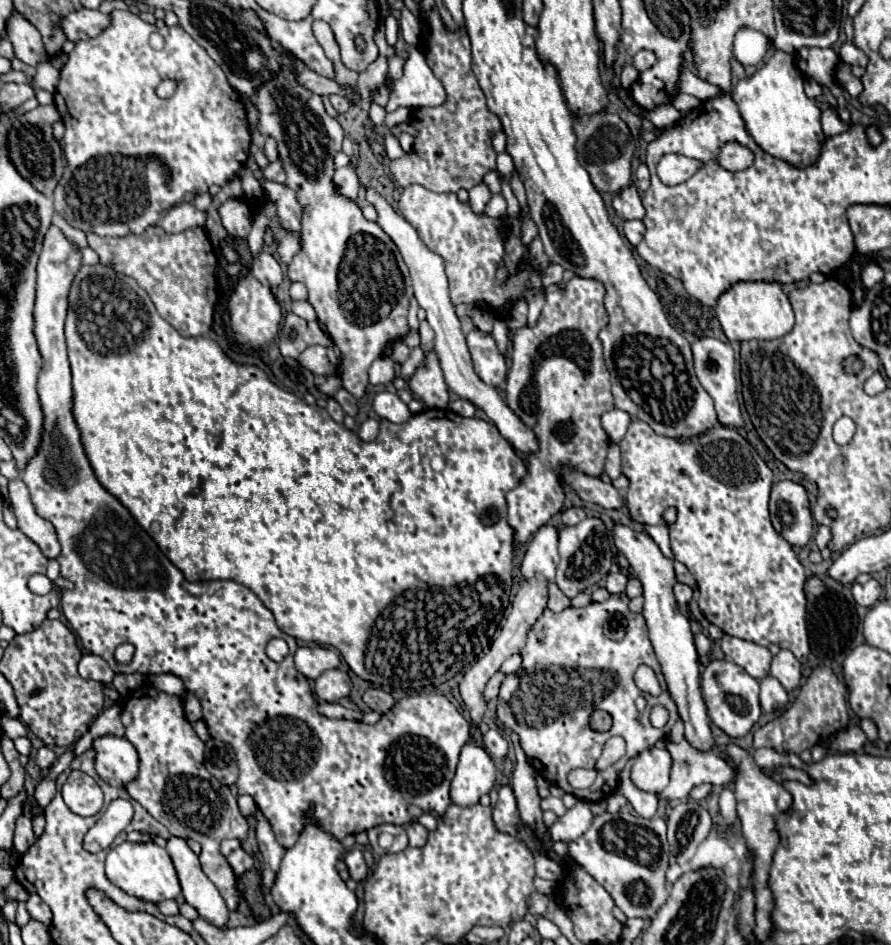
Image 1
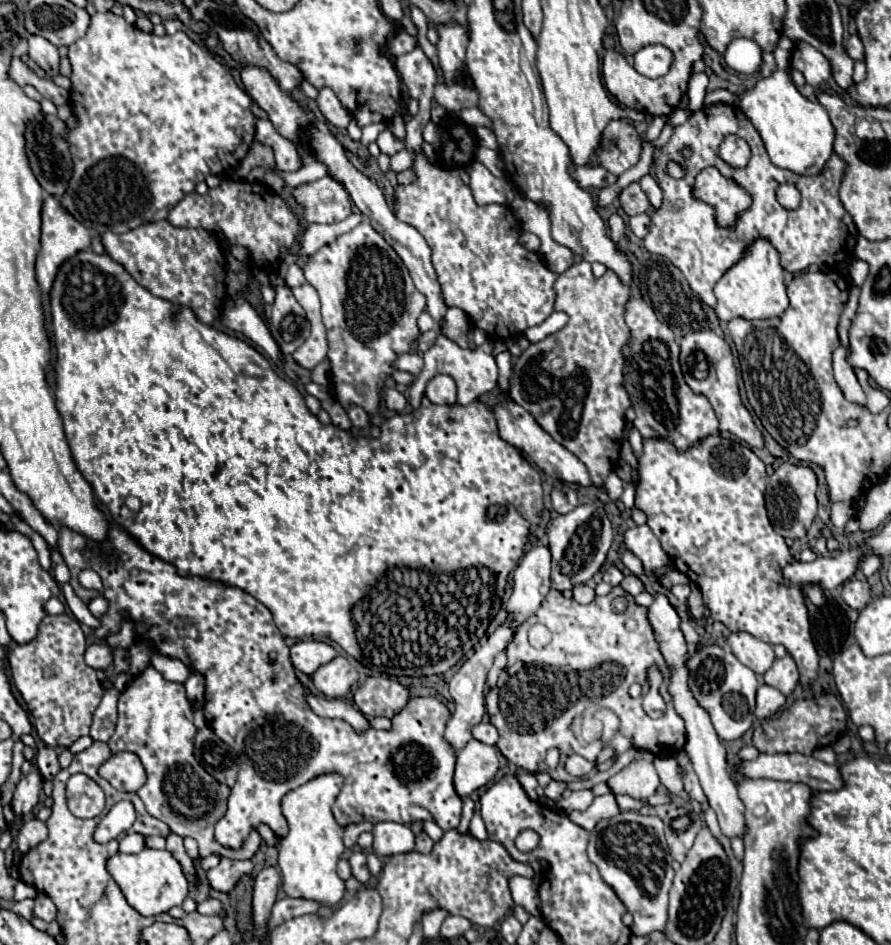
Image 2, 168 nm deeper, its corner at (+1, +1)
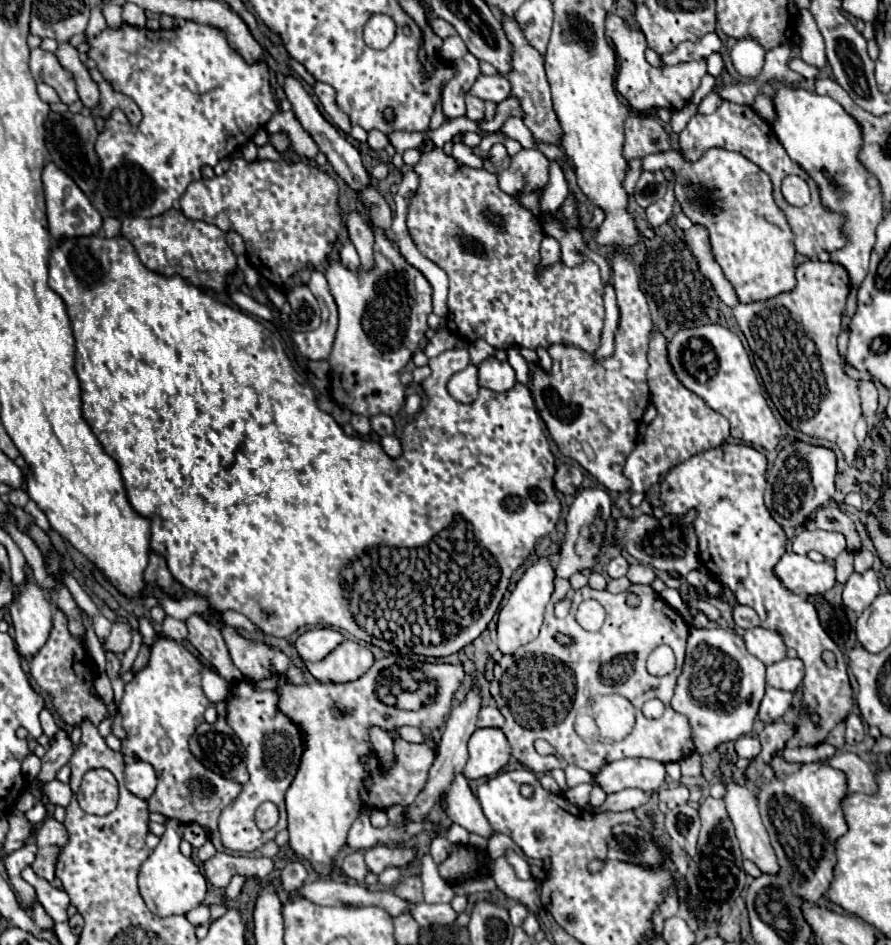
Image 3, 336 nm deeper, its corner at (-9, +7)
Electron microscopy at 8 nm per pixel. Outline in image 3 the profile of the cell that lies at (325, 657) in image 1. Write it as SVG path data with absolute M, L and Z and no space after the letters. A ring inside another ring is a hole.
M310 629L296 639L296 651L304 661L322 661L344 641L344 635L334 629Z

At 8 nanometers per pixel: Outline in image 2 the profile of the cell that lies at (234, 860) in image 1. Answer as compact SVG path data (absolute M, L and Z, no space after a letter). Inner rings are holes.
M220 859L220 863L214 869L206 871L208 883L212 889L228 893L242 875L252 873L254 865L252 861L232 861L232 859Z

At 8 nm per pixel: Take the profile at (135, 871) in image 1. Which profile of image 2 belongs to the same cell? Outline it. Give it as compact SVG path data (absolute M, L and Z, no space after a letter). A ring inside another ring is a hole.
M142 849L136 855L116 853L108 861L108 869L116 879L116 883L120 885L122 893L126 895L126 901L144 917L168 913L172 907L182 905L182 901L188 897L190 891L190 883L182 871L182 865L168 851Z

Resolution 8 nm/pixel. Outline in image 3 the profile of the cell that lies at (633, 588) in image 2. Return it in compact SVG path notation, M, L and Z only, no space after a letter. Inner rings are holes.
M632 565L626 573L626 577L630 579L630 583L642 583L642 585L650 585L656 579L656 571L650 565Z

